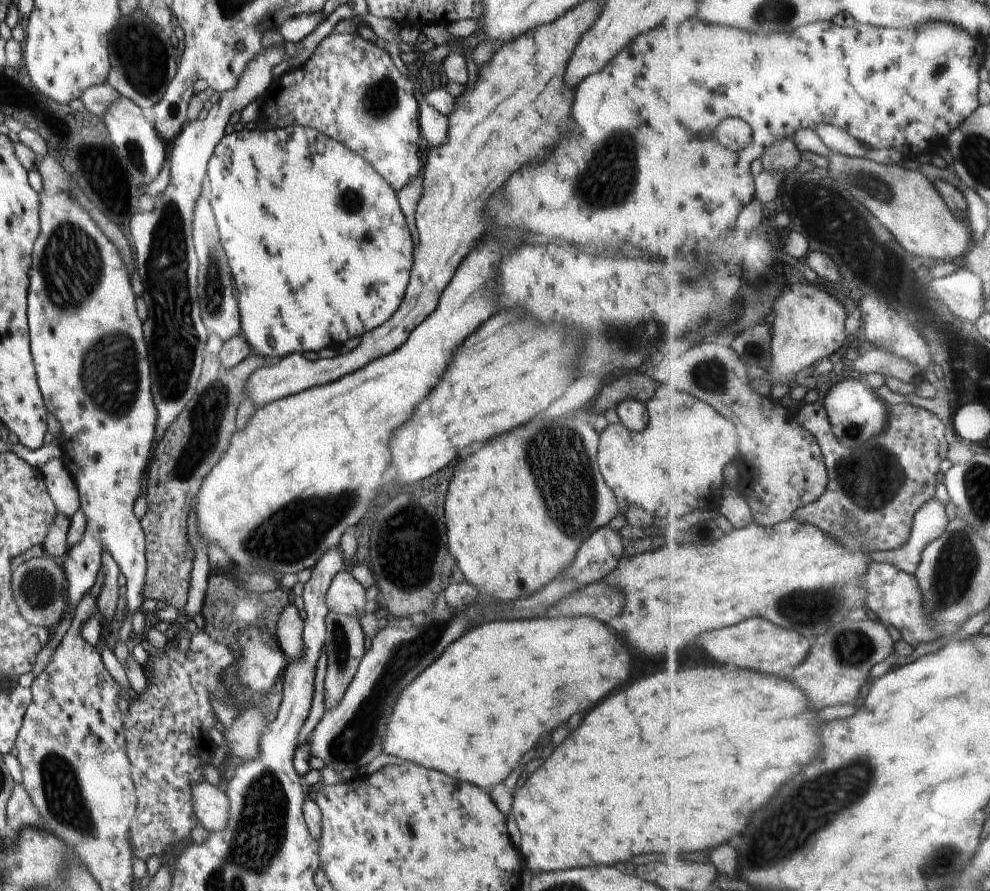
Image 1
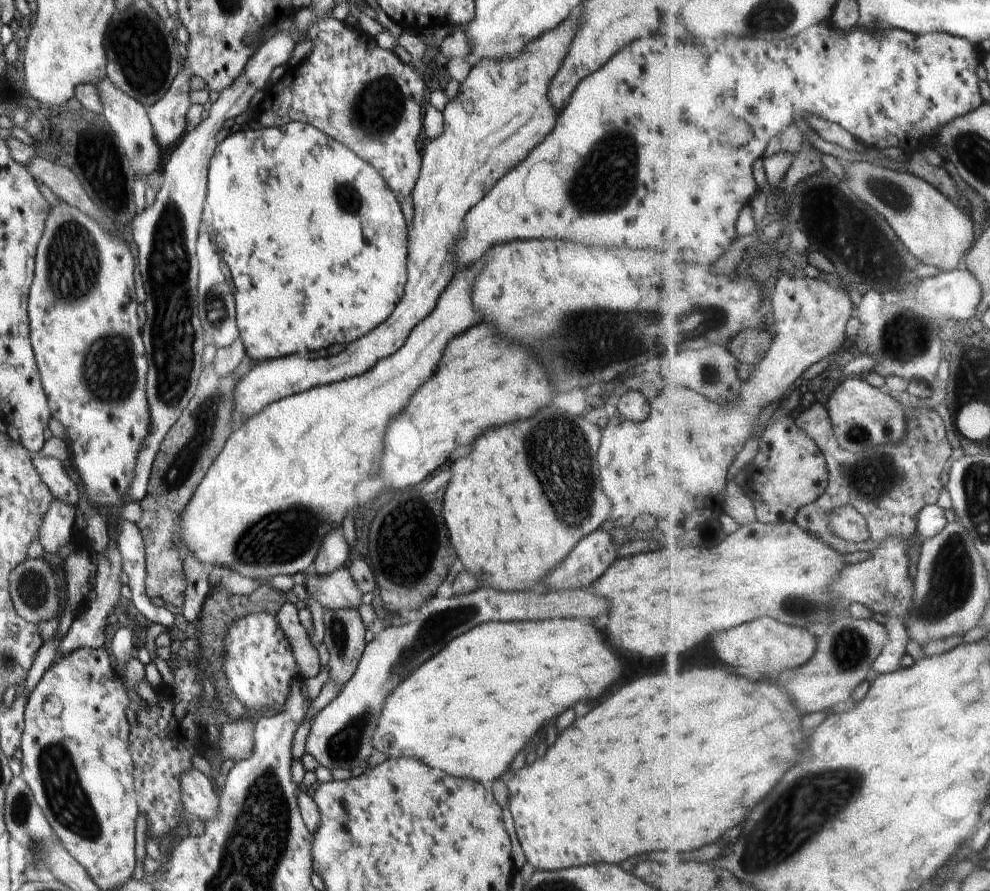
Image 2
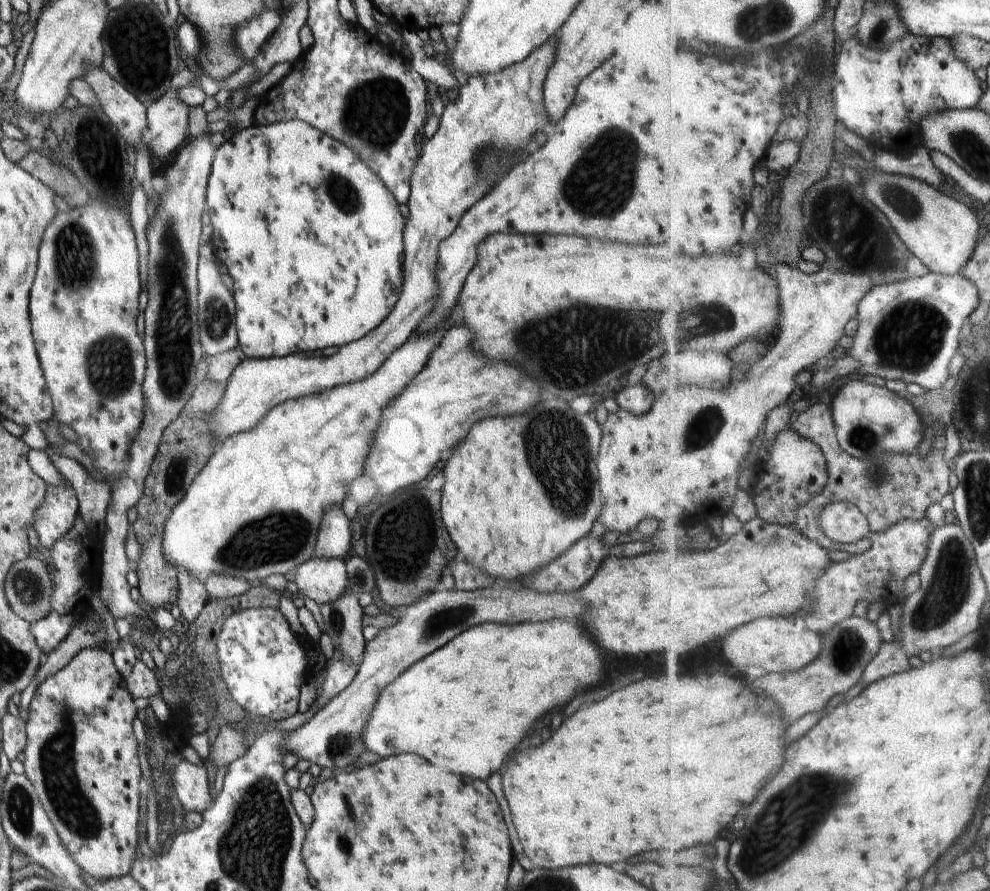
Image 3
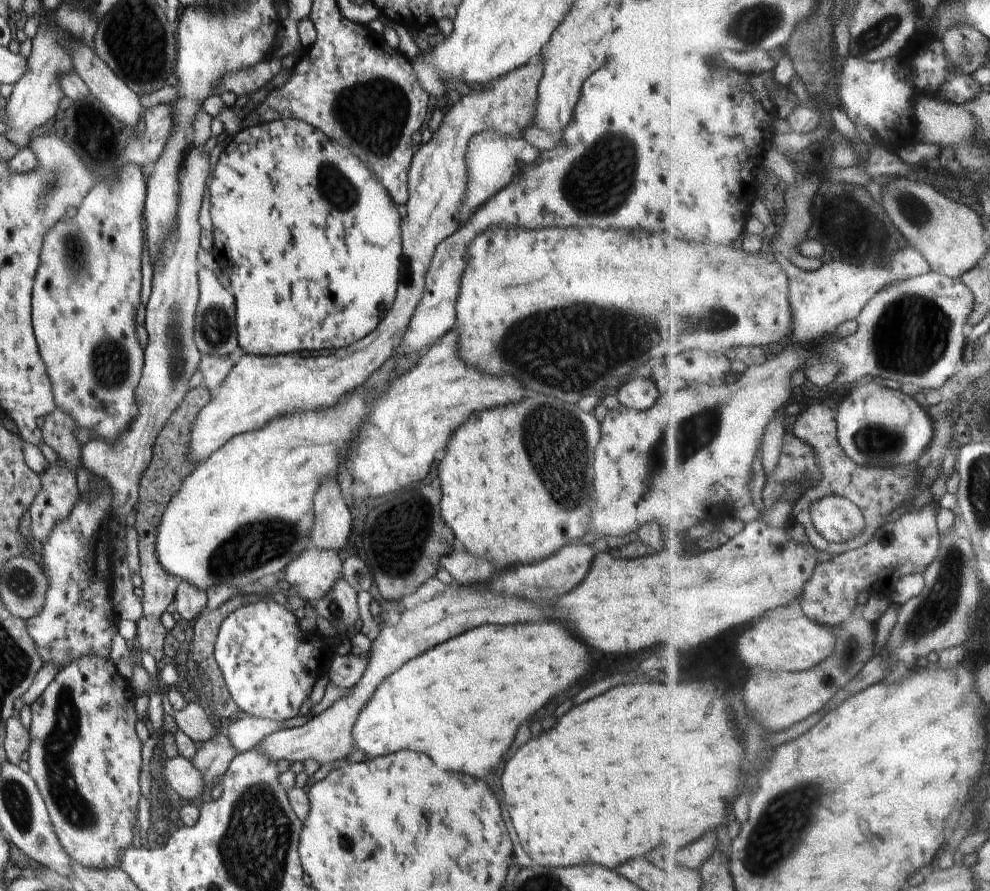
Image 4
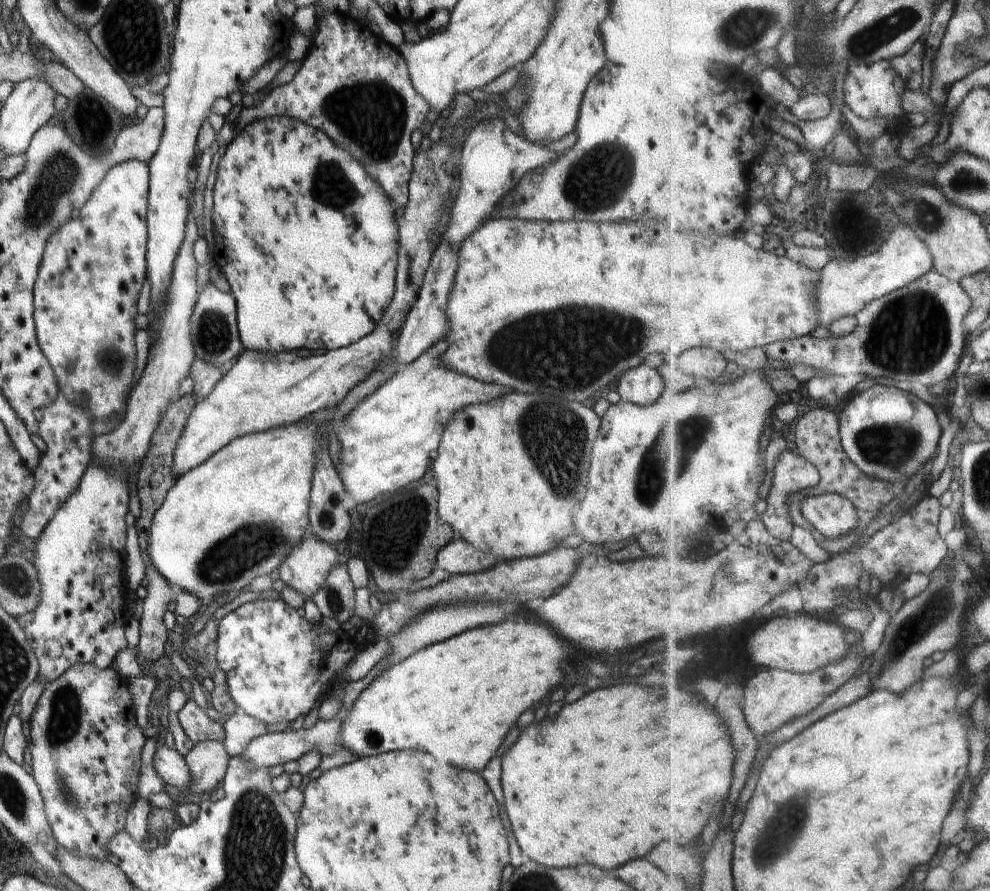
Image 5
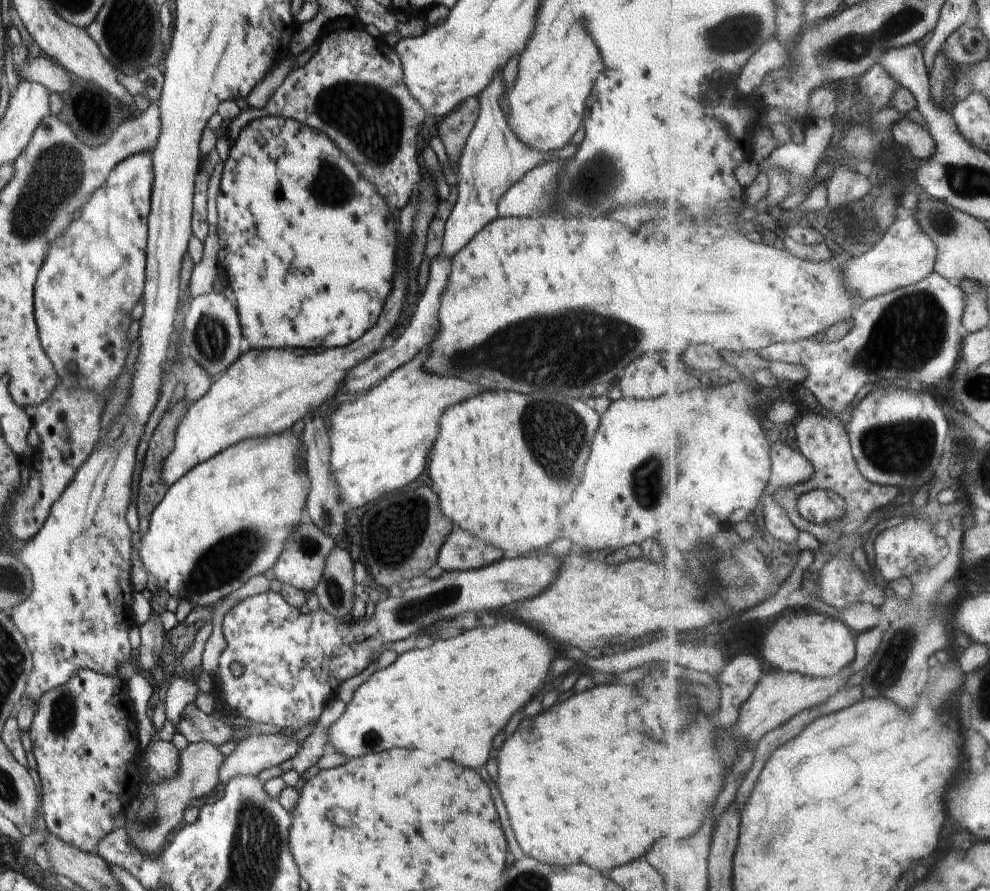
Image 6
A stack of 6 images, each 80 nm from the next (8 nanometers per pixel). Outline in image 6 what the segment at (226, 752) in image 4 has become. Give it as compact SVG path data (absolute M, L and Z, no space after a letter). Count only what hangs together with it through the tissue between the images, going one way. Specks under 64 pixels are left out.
M211 742L190 743L179 752L179 771L176 778L161 779L160 784L149 784L144 787L145 798L131 808L125 825L125 831L139 851L152 856L160 852L168 834L182 822L184 811L188 808L190 800L217 788L221 781L219 770L224 759L225 756L220 748Z

